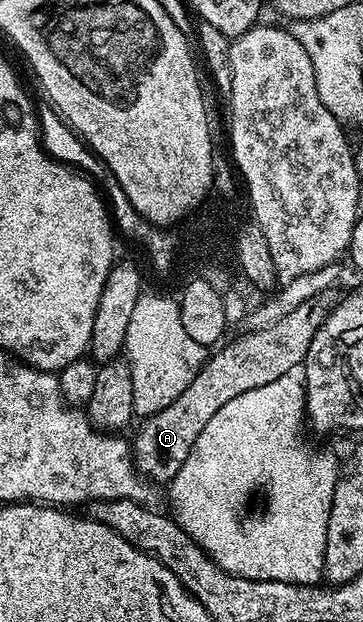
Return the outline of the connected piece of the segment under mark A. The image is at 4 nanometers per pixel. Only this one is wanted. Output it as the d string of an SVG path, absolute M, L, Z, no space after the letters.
M329 290L315 294L276 326L245 331L245 336L238 337L233 344L225 343L216 350L221 352L213 356L211 353L182 394L175 396L162 410L139 421L140 429L130 440L132 463L137 472L148 478L161 476L164 482L170 482L174 474L182 470L182 462L186 462L186 454L190 454L194 442L198 442L198 434L206 430L206 422L210 422L210 418L214 418L226 402L238 398L238 394L246 394L246 390L266 386L266 382L295 373L296 367L307 361L310 342L314 342L317 330L324 325L324 319L338 303L337 293L334 293Z

